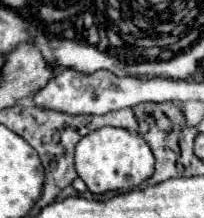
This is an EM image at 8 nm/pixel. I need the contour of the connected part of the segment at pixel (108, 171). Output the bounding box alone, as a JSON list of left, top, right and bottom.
[74,127,154,195]

